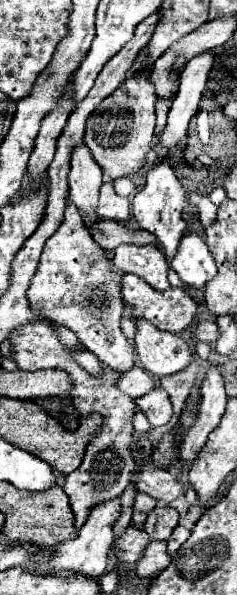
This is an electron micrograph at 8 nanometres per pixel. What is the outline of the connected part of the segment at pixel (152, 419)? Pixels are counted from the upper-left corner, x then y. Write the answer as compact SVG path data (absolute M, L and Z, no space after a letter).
M155 387L153 391L149 391L145 397L137 399L137 405L139 409L145 413L145 417L149 419L149 423L153 427L161 427L161 425L167 425L173 411L171 411L171 401L169 401L169 395L161 389L161 387Z

